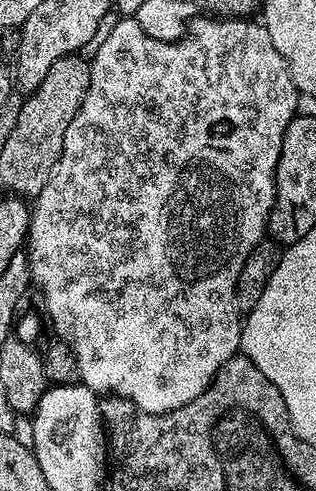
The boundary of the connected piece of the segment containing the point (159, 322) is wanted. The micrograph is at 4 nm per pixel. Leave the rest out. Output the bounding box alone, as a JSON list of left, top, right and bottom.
[27,16,299,414]

